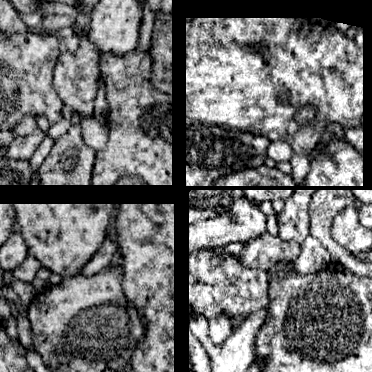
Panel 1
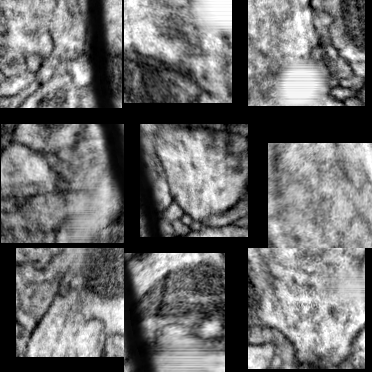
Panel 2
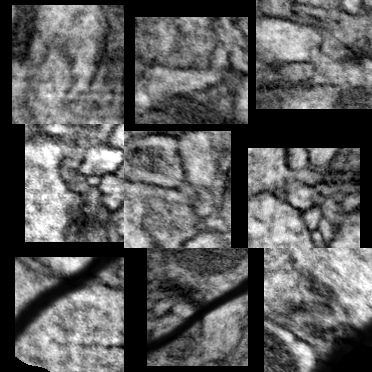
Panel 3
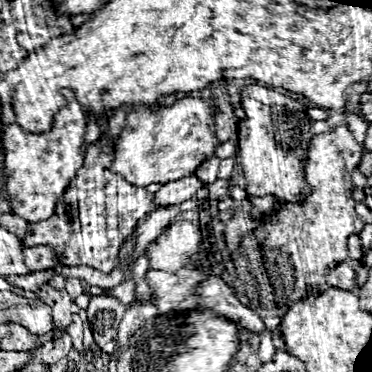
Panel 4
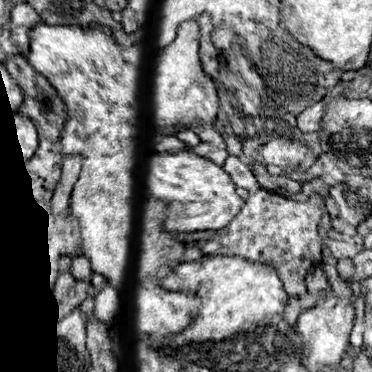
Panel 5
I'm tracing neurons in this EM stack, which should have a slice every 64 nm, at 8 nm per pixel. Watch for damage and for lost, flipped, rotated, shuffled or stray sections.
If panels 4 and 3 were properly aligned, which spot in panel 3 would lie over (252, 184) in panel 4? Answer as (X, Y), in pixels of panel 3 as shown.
(354, 221)

